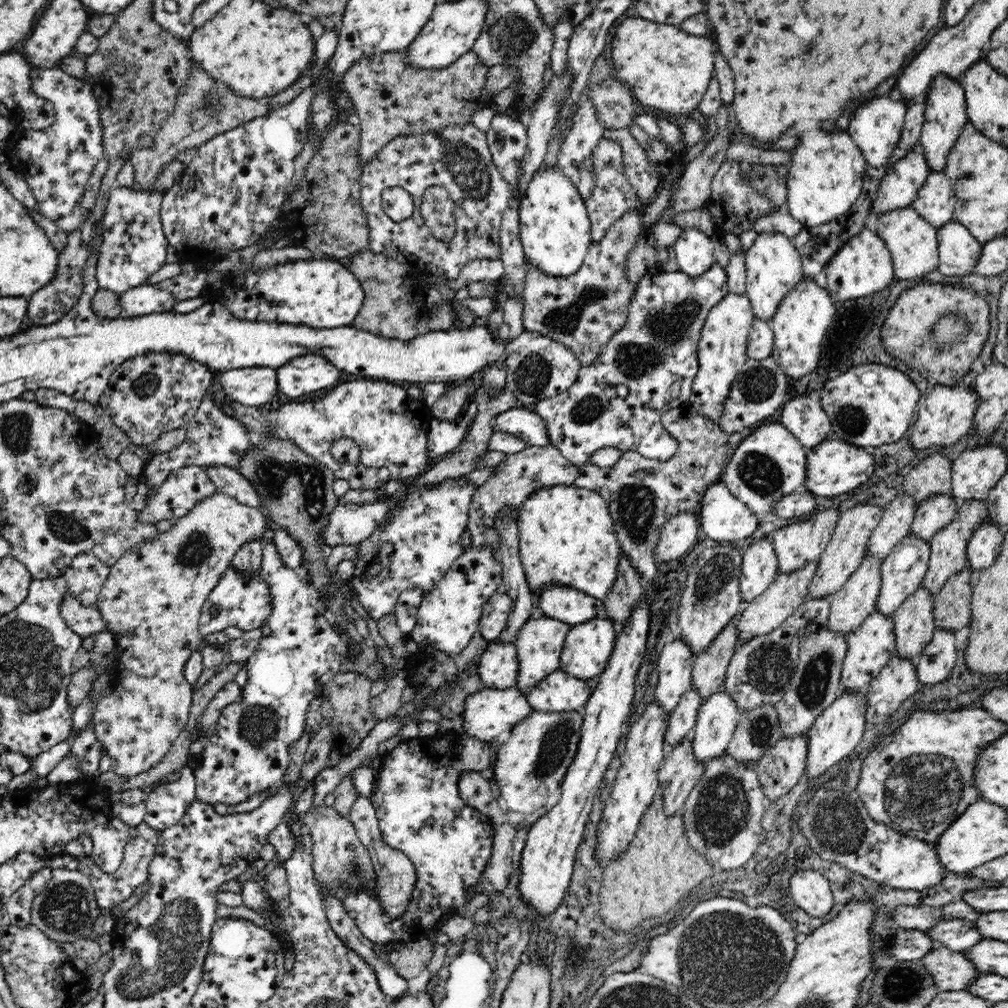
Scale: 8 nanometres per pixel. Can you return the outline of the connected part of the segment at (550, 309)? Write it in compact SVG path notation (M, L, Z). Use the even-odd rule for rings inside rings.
M641 207L626 210L624 215L610 227L600 242L592 243L587 250L584 262L577 273L569 277L550 277L536 267L528 264L525 287L523 290L523 327L526 331L540 333L544 337L571 348L582 367L591 366L604 350L610 339L626 324L629 304L635 295L638 281L627 278L627 262L630 251L636 246L642 234L649 229L643 221Z

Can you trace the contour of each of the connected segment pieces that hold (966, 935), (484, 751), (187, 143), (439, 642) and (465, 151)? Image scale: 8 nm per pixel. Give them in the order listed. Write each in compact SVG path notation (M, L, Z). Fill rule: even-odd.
M944 918L927 933L938 945L963 953L984 939L974 921L959 918Z
M442 729L438 735L432 737L423 738L416 737L408 740L403 740L391 753L383 756L382 764L379 770L377 771L377 791L371 796L371 803L375 808L375 814L379 820L380 831L382 832L382 840L384 843L388 844L395 851L401 851L416 868L416 875L418 875L418 881L416 881L414 894L412 894L412 900L408 906L408 912L404 914L403 917L399 919L392 919L383 913L382 906L377 900L377 896L371 896L371 894L347 894L344 889L339 892L337 899L343 902L348 915L354 919L354 923L360 932L370 941L377 944L378 947L382 945L392 945L396 942L404 942L406 944L416 941L417 939L424 939L428 937L428 934L432 934L435 929L438 928L439 923L446 918L450 918L455 914L455 907L461 907L462 904L466 904L466 890L478 882L478 876L482 875L485 870L485 865L492 855L493 843L492 843L492 827L490 827L490 819L484 817L480 811L472 809L472 807L464 804L464 801L460 799L460 793L458 793L458 787L456 782L458 782L458 776L462 770L477 770L480 773L485 773L488 777L491 775L491 768L493 762L494 751L490 749L490 743L478 740L474 737L464 735L464 731L454 731L452 729Z
M193 64L185 85L178 93L174 112L163 122L162 128L153 136L152 148L138 148L130 156L134 167L134 188L136 191L152 191L163 168L182 151L199 147L218 134L232 130L244 122L254 120L268 113L272 108L267 99L242 97L230 91L228 85L214 81L200 65Z
M467 549L453 562L435 589L422 599L410 639L418 645L430 645L447 655L460 654L478 632L485 604L494 593L500 591L501 582L502 563L492 555L492 549Z
M473 123L447 126L437 133L397 136L385 147L370 162L363 164L361 174L360 202L367 214L370 231L370 251L394 258L400 264L407 265L414 274L436 274L443 276L445 280L458 278L460 270L466 262L476 259L494 260L500 258L499 230L503 214L509 207L511 200L510 185L502 178L493 162L484 131L476 128ZM434 185L446 188L451 199L455 202L453 213L456 217L457 231L449 243L442 242L433 235L420 212L424 190L428 186ZM394 187L403 188L413 198L413 213L399 223L392 221L384 213L381 206L381 192Z

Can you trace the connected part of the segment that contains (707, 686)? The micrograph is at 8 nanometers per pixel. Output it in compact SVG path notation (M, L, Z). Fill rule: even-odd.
M740 614L736 615L724 630L718 634L718 638L712 642L710 648L706 648L695 656L692 670L692 689L698 693L700 704L710 698L711 694L724 689L727 666L738 648L738 629L736 621Z

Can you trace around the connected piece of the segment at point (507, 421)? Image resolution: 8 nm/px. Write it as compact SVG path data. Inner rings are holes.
M517 405L497 414L492 421L495 432L504 432L520 437L532 446L546 446L548 439L546 424L531 407Z

